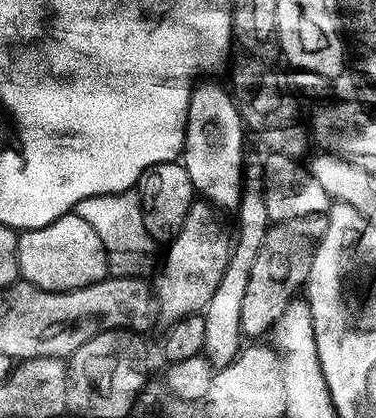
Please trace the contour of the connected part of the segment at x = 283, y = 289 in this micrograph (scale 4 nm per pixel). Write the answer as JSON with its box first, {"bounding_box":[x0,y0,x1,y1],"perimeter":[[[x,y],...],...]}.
{"bounding_box":[242,215,327,339],"perimeter":[[[310,215],[272,224],[259,249],[251,271],[249,287],[243,301],[242,334],[249,339],[261,339],[279,323],[290,303],[306,286],[315,250],[326,230],[327,218]]]}

